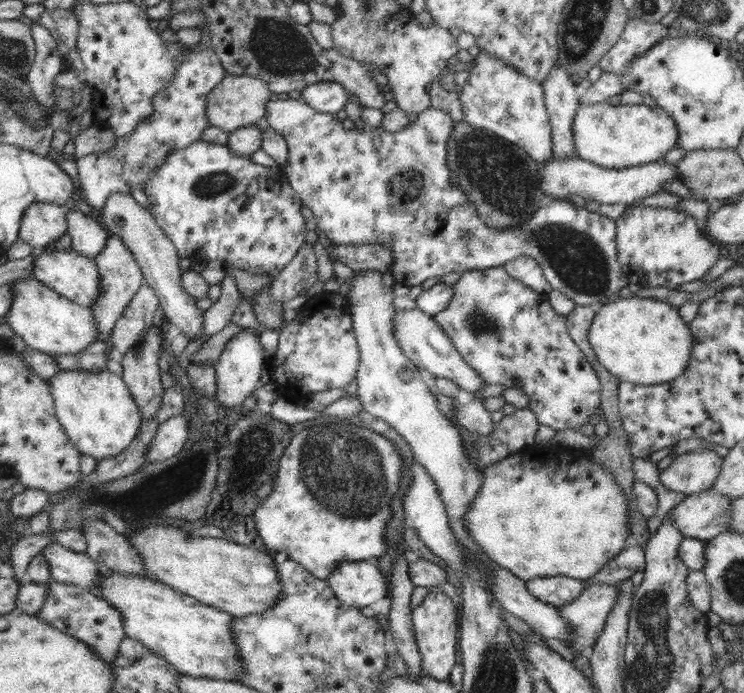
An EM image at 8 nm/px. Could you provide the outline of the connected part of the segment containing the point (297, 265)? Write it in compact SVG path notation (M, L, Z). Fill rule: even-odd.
M310 244L300 246L296 256L286 264L284 270L272 274L270 293L278 301L288 301L306 291L318 282L318 264Z

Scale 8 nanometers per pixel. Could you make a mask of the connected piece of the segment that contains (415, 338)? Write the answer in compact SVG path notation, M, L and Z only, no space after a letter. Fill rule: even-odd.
M396 308L396 314L392 321L394 321L394 337L398 339L402 351L418 365L419 370L427 370L436 378L446 378L471 395L478 395L480 391L484 390L485 381L481 378L480 372L472 369L466 361L462 360L460 352L450 341L450 337L431 314L424 313L418 308Z

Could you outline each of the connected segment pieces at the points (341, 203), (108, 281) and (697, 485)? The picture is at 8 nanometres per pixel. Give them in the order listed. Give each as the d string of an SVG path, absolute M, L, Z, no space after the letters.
M276 97L271 98L266 102L266 116L264 122L267 126L270 126L272 130L276 130L278 134L284 137L288 147L288 160L284 166L284 172L288 179L288 183L298 198L302 201L303 206L312 210L316 221L315 225L320 232L325 232L326 236L335 244L372 244L372 243L384 243L384 245L390 245L392 251L394 251L394 262L392 262L392 273L395 277L394 282L402 285L412 287L418 284L422 284L427 278L442 277L448 272L472 271L474 269L487 269L490 267L502 267L504 263L520 255L528 255L538 261L544 269L544 277L550 282L552 288L560 290L562 294L568 296L568 298L574 300L577 305L592 307L592 310L597 313L600 307L604 304L602 300L604 298L618 298L621 288L624 288L629 284L628 278L617 259L616 250L616 223L615 220L609 218L607 215L601 214L600 211L589 212L586 207L578 207L572 203L571 200L557 200L554 202L546 203L534 212L534 216L530 220L526 220L524 224L519 226L510 226L510 228L504 228L502 233L498 230L490 228L476 212L476 207L470 199L466 197L466 193L462 192L461 188L454 186L450 181L450 168L446 165L448 162L448 149L447 142L452 136L452 130L454 130L455 120L448 115L448 113L438 108L427 108L423 110L413 121L402 130L393 132L386 132L386 130L380 129L380 127L371 127L365 125L362 130L359 129L346 129L342 127L342 121L338 119L335 114L326 112L320 112L318 109L314 109L304 101L304 99L286 99L282 100Z
M110 234L104 248L93 259L100 271L100 296L98 296L98 302L94 306L90 306L90 309L94 311L94 319L98 323L98 341L104 341L110 336L114 325L117 324L122 312L134 294L138 292L140 284L145 278L142 275L142 269L134 260L134 255L130 253L130 249L124 245L122 237L118 235Z
M710 449L697 450L675 457L672 464L660 470L659 480L674 492L686 495L701 493L716 482L724 464L724 457Z

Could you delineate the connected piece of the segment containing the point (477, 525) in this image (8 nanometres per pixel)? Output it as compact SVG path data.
M550 443L546 452L517 453L482 469L482 488L472 500L464 523L494 564L520 579L566 575L588 580L626 546L631 521L629 509L634 501L620 489L614 473L598 465L590 450Z

